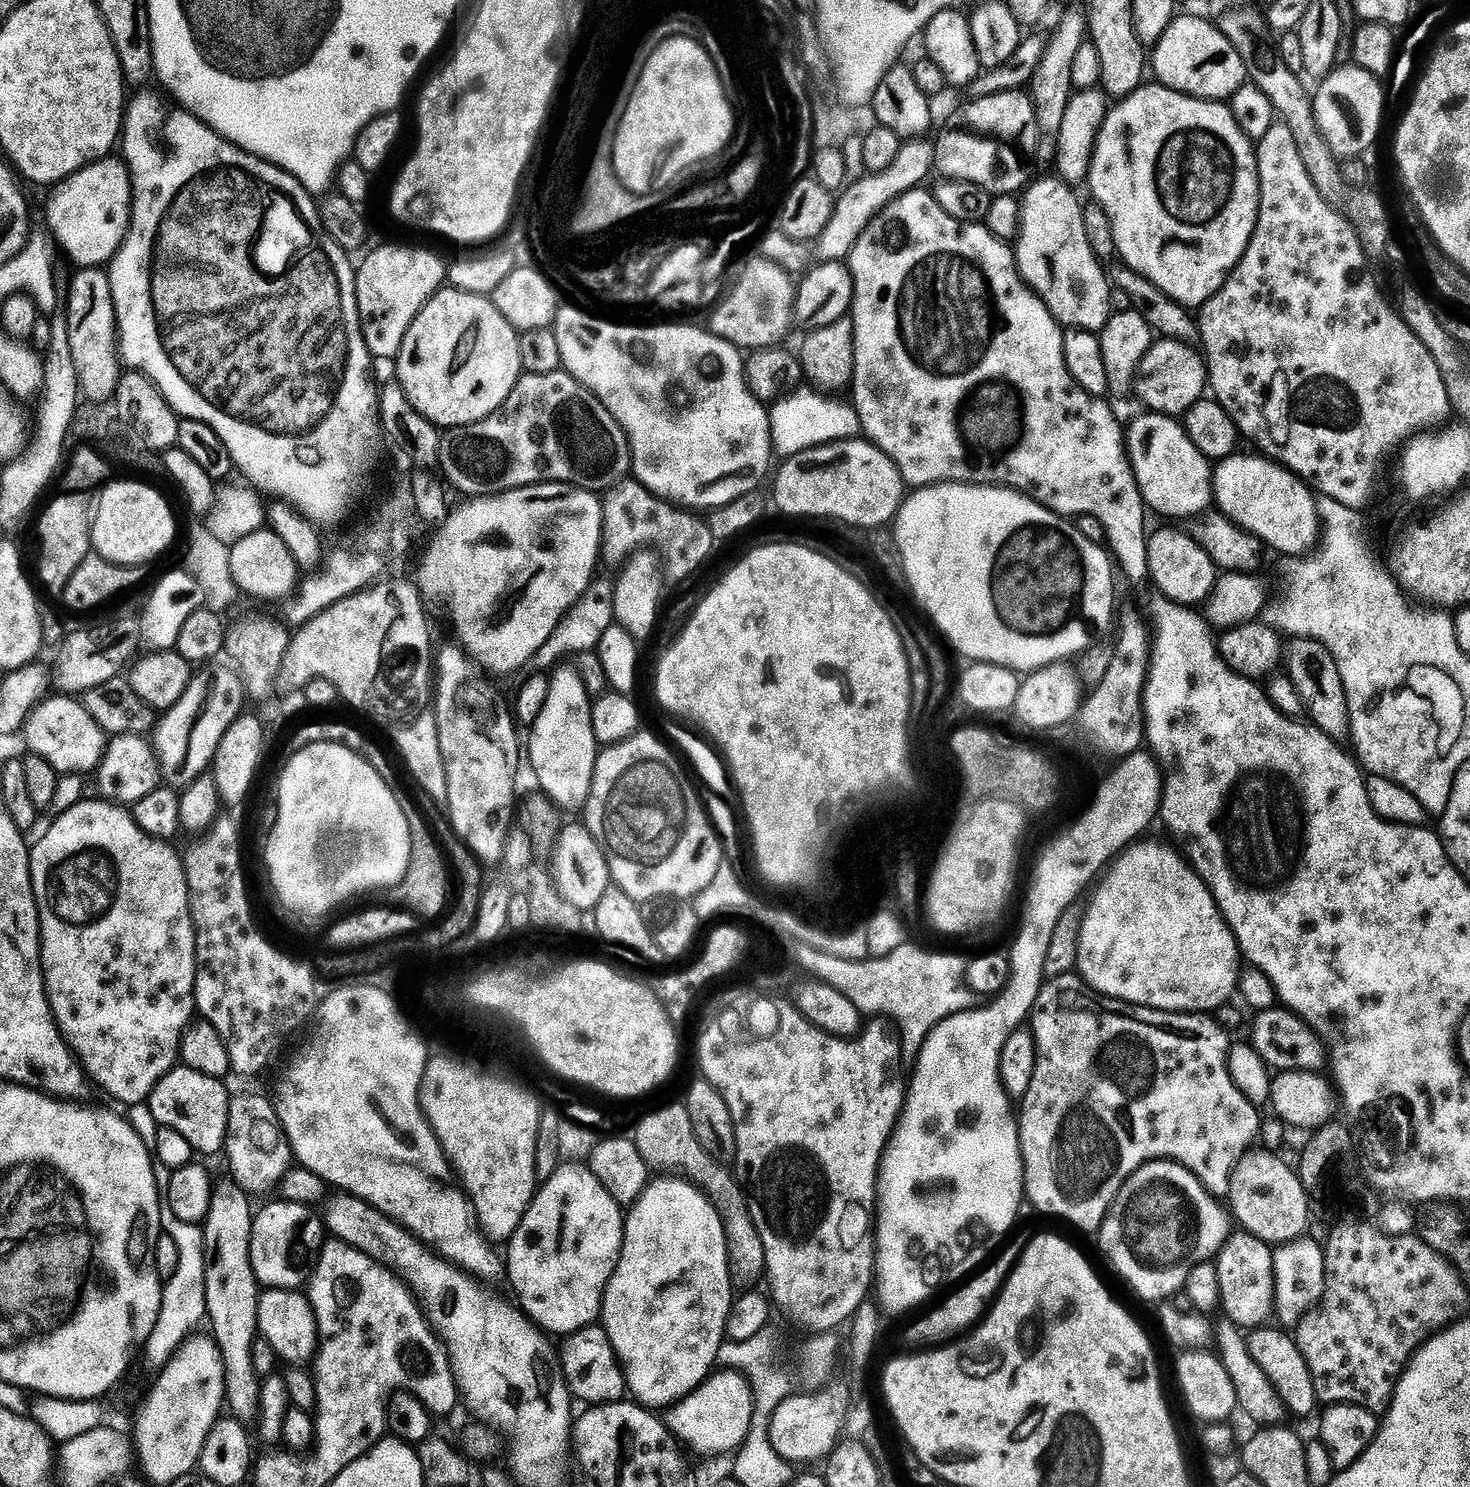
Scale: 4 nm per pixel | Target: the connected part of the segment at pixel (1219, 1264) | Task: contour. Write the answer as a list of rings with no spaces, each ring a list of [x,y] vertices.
[[[1240,1230],[1229,1235],[1214,1263],[1218,1270],[1220,1308],[1224,1316],[1241,1330],[1251,1330],[1267,1325],[1276,1303],[1276,1279],[1274,1278],[1273,1249],[1257,1236]]]

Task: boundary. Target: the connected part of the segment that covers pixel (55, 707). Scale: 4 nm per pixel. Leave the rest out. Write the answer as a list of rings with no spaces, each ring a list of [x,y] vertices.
[[[56,694],[53,700],[48,698],[38,703],[31,713],[30,719],[23,727],[25,727],[24,736],[28,739],[27,751],[33,755],[46,758],[46,762],[50,762],[50,766],[54,766],[57,774],[70,776],[89,774],[88,772],[95,773],[104,760],[104,753],[108,749],[110,739],[104,728],[91,716],[86,704],[68,694]]]

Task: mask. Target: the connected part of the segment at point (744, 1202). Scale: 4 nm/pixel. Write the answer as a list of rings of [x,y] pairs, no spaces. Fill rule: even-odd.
[[[668,1103],[660,1106],[657,1112],[644,1116],[636,1128],[634,1139],[638,1146],[638,1154],[648,1163],[649,1169],[656,1174],[667,1174],[672,1178],[683,1178],[695,1185],[708,1197],[715,1206],[722,1222],[724,1234],[728,1239],[728,1267],[732,1271],[732,1279],[741,1289],[752,1290],[756,1284],[765,1279],[766,1250],[762,1246],[762,1237],[754,1226],[754,1218],[750,1218],[748,1197],[739,1179],[731,1176],[729,1169],[702,1150],[702,1142],[694,1134],[694,1126],[690,1122],[690,1114],[684,1115],[680,1108],[671,1109]]]

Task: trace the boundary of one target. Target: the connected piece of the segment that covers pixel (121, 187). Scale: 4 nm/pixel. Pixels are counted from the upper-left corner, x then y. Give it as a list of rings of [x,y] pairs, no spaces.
[[[112,159],[95,160],[51,189],[52,197],[48,200],[51,239],[56,239],[80,268],[107,265],[120,251],[132,225],[132,173],[123,159]]]

